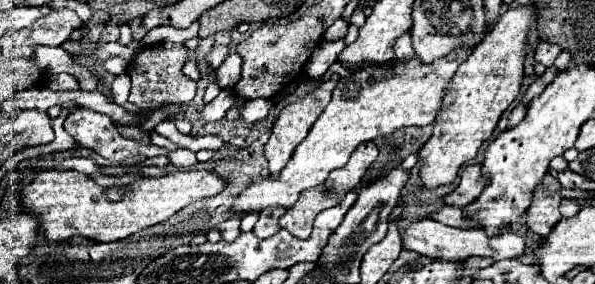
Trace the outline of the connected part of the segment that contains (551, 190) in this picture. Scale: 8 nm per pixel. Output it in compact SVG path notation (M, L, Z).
M546 174L544 180L536 186L534 190L534 198L532 204L526 212L526 224L530 230L534 230L538 236L548 236L548 232L552 230L552 226L562 218L560 216L560 182Z

